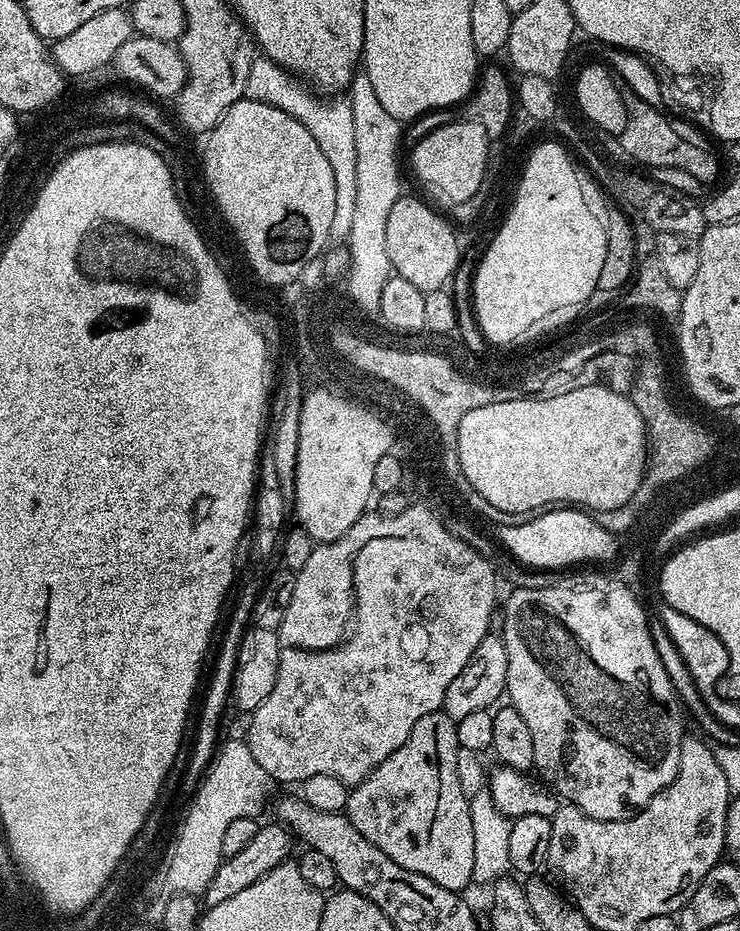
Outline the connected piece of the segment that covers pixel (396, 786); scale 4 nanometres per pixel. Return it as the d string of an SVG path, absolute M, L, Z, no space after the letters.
M443 710L418 718L414 730L410 730L410 738L406 738L406 742L386 758L386 762L349 791L346 815L366 842L374 842L374 846L378 846L386 858L398 862L398 866L414 870L414 874L422 874L446 890L463 893L464 887L473 883L474 822L470 822L470 798L462 794L454 767L459 748L456 721Z

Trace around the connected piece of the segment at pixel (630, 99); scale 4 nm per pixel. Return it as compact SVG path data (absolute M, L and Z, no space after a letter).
M622 74L614 75L614 87L618 90L622 102L626 102L626 130L622 130L622 134L618 137L618 144L630 159L645 164L645 169L648 170L658 167L674 167L677 170L684 170L705 186L717 183L716 175L720 172L720 164L710 149L699 148L698 145L683 140L679 130L654 105L647 104L628 85L627 78Z

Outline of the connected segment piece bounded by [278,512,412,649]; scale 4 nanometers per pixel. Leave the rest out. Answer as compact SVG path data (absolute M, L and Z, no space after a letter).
M366 512L360 516L358 522L342 538L313 547L309 561L295 575L292 595L295 600L306 600L306 610L292 614L292 620L288 622L292 604L287 606L286 615L278 629L281 640L317 649L327 646L342 634L349 615L349 601L352 601L352 596L348 596L348 592L352 592L352 576L348 576L348 560L352 560L352 552L356 552L356 548L360 548L368 536L376 536L376 532L392 532L392 536L404 536L404 532L412 532L412 528L408 528L408 516L401 512L375 513Z

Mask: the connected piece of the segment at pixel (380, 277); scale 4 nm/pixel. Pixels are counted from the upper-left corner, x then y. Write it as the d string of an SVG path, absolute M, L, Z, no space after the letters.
M362 68L352 76L346 94L354 114L354 146L357 147L357 203L346 241L350 256L348 292L351 303L359 311L372 314L379 311L383 286L392 275L386 229L391 207L404 194L399 160L403 127L401 121L383 109L370 76Z

